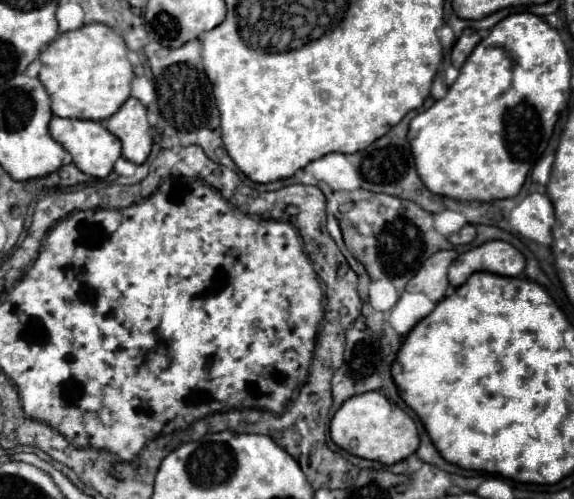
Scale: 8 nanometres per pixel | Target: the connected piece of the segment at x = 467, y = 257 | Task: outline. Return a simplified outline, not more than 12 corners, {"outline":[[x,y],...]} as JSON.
{"outline":[[487,241],[457,257],[449,283],[475,271],[519,277],[525,257],[507,241]]}

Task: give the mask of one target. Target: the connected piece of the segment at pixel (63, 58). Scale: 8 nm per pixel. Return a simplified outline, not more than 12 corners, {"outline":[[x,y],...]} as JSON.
{"outline":[[103,23],[57,35],[39,79],[61,118],[103,121],[133,65]]}

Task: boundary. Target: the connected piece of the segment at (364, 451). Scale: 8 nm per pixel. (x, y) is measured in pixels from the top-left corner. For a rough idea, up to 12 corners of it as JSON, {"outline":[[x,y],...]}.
{"outline":[[369,391],[331,419],[351,455],[393,465],[419,447],[415,421]]}

